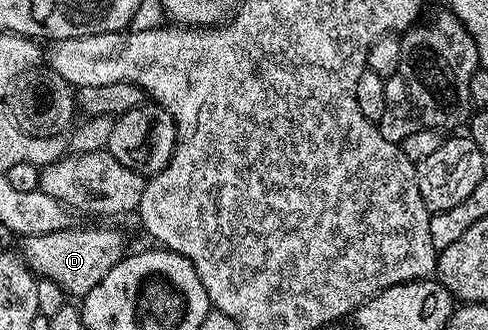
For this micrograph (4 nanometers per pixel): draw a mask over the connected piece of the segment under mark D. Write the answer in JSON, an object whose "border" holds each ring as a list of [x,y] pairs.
{"border":[[[89,226],[86,230],[56,230],[46,234],[27,234],[20,239],[19,253],[23,261],[33,271],[38,279],[46,278],[59,288],[63,288],[66,295],[84,296],[119,264],[127,253],[125,238],[117,230],[108,230],[105,226]]]}

